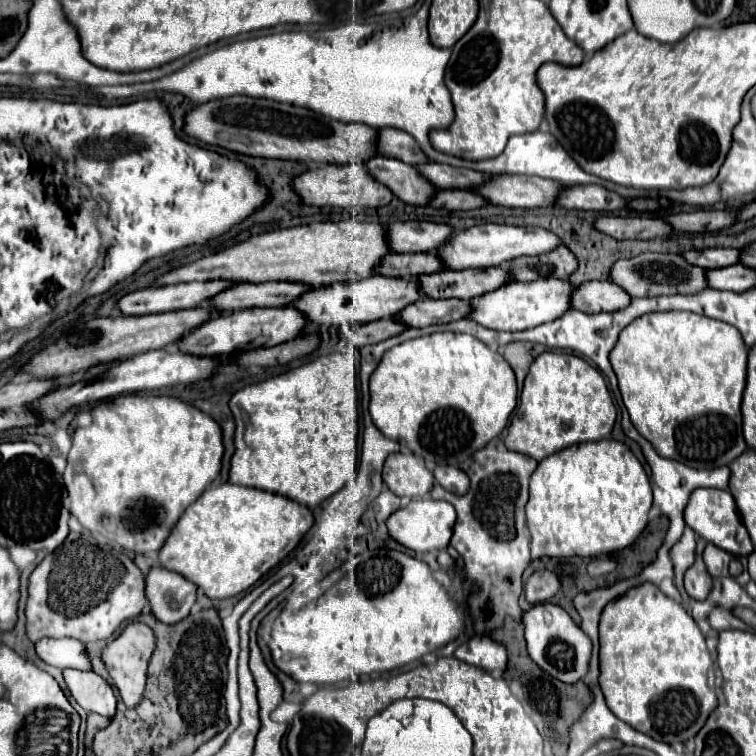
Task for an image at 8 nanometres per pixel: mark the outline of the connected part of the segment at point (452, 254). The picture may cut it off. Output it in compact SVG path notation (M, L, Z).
M483 224L473 226L465 232L457 232L455 238L449 238L445 246L441 246L437 252L445 262L449 262L449 268L453 270L465 270L465 268L493 268L503 262L515 260L519 256L539 256L547 254L561 246L561 240L557 234L545 230L545 228L533 228L533 226L503 226L503 224Z

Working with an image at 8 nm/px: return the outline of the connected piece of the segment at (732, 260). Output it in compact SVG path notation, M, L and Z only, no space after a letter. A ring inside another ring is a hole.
M707 248L707 250L691 250L685 252L685 258L697 266L705 266L707 270L713 268L725 268L739 262L741 250L735 248Z

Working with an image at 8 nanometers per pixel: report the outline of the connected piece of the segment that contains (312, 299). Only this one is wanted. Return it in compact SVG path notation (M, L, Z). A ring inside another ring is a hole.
M373 276L361 282L341 282L341 284L331 284L319 290L311 290L295 302L295 308L301 310L313 324L321 324L321 326L339 326L345 322L367 324L367 322L393 318L401 314L409 304L417 302L421 296L423 292L415 278Z

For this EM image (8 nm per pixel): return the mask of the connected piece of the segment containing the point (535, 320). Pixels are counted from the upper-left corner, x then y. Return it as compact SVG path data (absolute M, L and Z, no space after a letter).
M547 278L537 282L511 282L509 286L503 286L501 290L495 290L495 294L485 294L485 298L473 300L473 320L481 326L493 328L493 330L529 330L533 326L541 326L545 322L553 322L561 318L565 312L571 310L571 296L575 286L567 278Z

